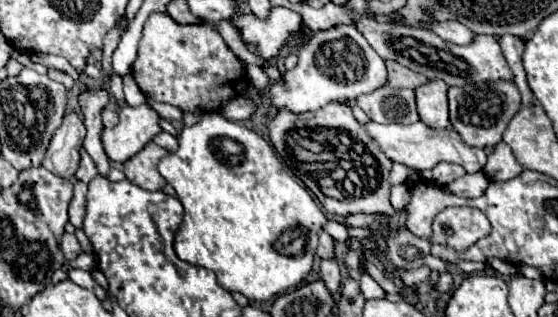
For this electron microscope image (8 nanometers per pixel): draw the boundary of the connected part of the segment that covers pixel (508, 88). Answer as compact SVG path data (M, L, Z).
M496 81L496 83L480 83L480 85L464 85L448 89L450 103L450 123L452 129L460 133L466 145L484 149L486 145L496 145L502 141L502 133L508 121L520 109L520 93L514 83Z

